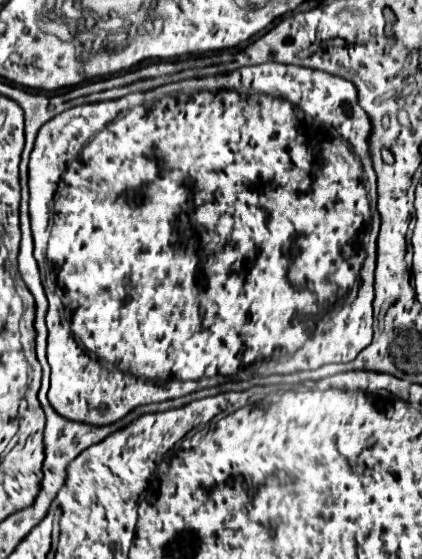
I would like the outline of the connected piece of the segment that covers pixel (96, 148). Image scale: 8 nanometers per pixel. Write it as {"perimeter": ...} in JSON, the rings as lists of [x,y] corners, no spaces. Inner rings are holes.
{"perimeter":[[[268,62],[260,66],[246,66],[226,76],[168,84],[160,88],[160,96],[158,93],[156,90],[150,90],[146,94],[130,94],[126,98],[112,100],[112,102],[98,102],[98,104],[84,104],[84,106],[70,108],[54,116],[40,128],[38,138],[34,142],[34,150],[30,154],[30,166],[28,166],[30,168],[30,178],[28,178],[30,210],[50,210],[50,206],[54,204],[52,208],[54,226],[48,240],[48,262],[50,262],[52,274],[56,276],[56,284],[64,292],[62,296],[64,312],[72,330],[68,334],[68,328],[64,328],[64,320],[60,320],[60,306],[50,306],[50,312],[46,316],[46,324],[50,332],[48,362],[52,368],[48,400],[52,408],[62,416],[70,420],[80,420],[86,424],[110,424],[120,420],[140,404],[176,398],[178,382],[182,380],[212,378],[216,374],[226,378],[248,380],[254,374],[288,374],[296,370],[314,370],[330,362],[350,362],[372,340],[372,322],[374,322],[372,320],[372,300],[374,300],[372,280],[374,280],[374,264],[377,256],[376,243],[380,215],[376,208],[377,176],[372,170],[370,156],[368,156],[370,120],[366,112],[358,106],[356,88],[348,80],[340,76],[332,76],[328,72]],[[344,140],[352,144],[356,158],[360,158],[364,166],[364,186],[368,188],[368,196],[360,182],[360,174],[362,174],[360,162],[352,156],[352,148],[348,148]],[[346,268],[352,268],[352,272],[360,276],[360,288],[358,288],[356,300],[352,304],[344,304],[344,308],[334,316],[332,308],[336,306],[340,290],[344,290],[338,284],[338,280],[340,276],[346,276]],[[88,352],[96,354],[98,358],[110,364],[116,364],[116,368],[124,368],[124,372],[108,370],[100,362],[92,360]]]}

